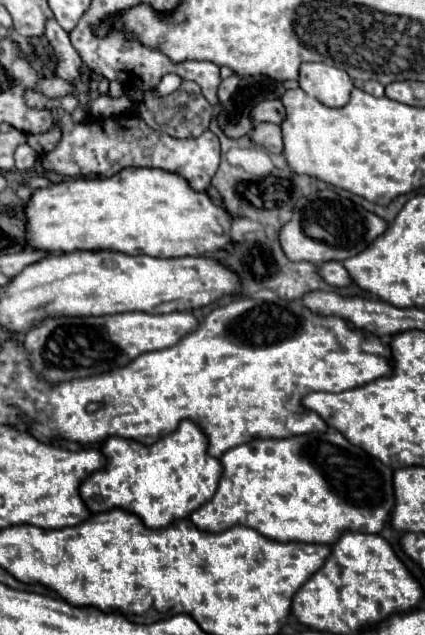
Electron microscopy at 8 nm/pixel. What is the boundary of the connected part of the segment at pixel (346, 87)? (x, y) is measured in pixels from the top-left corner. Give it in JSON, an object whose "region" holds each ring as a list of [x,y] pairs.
{"region":[[[303,62],[299,68],[299,86],[321,104],[341,108],[349,102],[353,82],[341,68],[323,62]]]}

